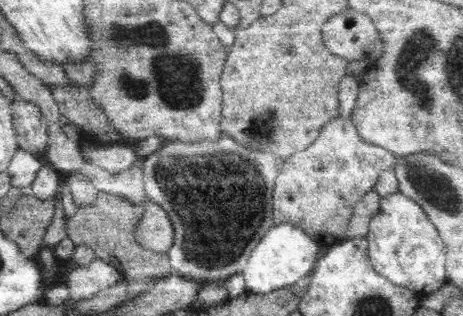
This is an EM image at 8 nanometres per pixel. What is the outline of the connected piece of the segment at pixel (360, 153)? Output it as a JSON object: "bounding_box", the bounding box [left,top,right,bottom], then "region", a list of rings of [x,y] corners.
{"bounding_box":[273,118,398,245],"region":[[[334,118],[330,120],[328,123],[325,123],[320,130],[320,135],[318,135],[318,139],[308,147],[308,149],[304,149],[304,151],[300,151],[300,153],[294,153],[290,157],[287,157],[284,161],[280,163],[278,177],[275,181],[274,191],[273,191],[273,215],[274,215],[274,226],[280,225],[282,223],[291,223],[295,226],[298,226],[312,239],[315,239],[320,245],[322,244],[336,244],[346,240],[345,231],[348,229],[348,224],[350,219],[352,219],[352,213],[354,211],[354,207],[358,201],[366,195],[372,189],[375,189],[375,185],[378,181],[378,178],[384,171],[393,171],[394,165],[398,163],[397,155],[387,151],[386,149],[380,148],[376,145],[372,145],[370,143],[364,142],[360,140],[360,135],[358,135],[357,129],[355,125],[352,123],[352,120],[349,118]]]}

